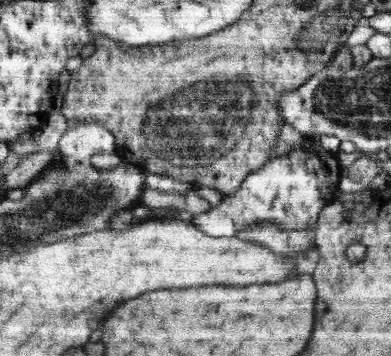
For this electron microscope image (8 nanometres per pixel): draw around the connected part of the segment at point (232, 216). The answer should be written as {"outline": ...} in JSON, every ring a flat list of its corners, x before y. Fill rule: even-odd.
{"outline":[[306,142,300,148,290,150,290,154,274,158,270,164,264,162,241,181,240,188,224,196,220,204,194,215,192,224,211,236,228,237,270,224,286,231,314,229,320,211,334,200,344,171,338,164,337,154,324,149,323,142]]}

